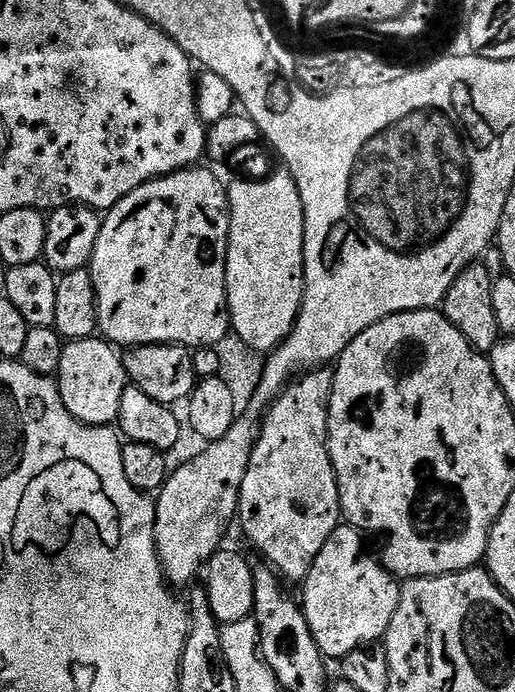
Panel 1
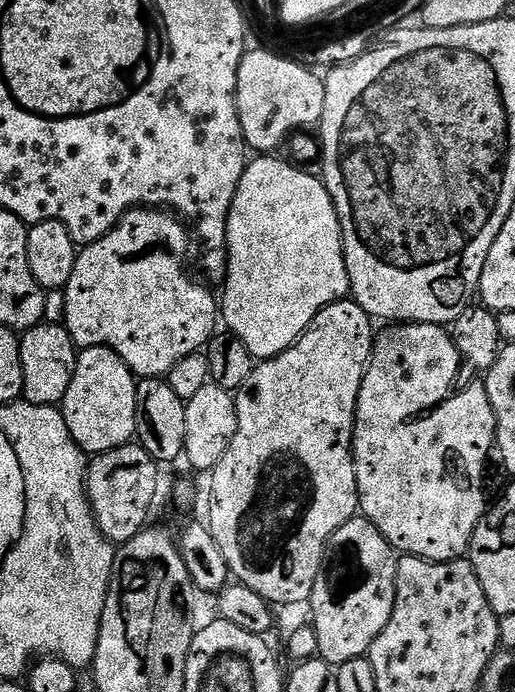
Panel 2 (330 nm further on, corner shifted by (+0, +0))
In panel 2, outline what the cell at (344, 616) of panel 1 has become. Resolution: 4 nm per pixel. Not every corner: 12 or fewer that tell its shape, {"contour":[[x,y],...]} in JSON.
{"contour":[[362,514],[356,540],[364,588],[344,608],[310,608],[318,656],[367,657],[394,614],[398,553]]}

